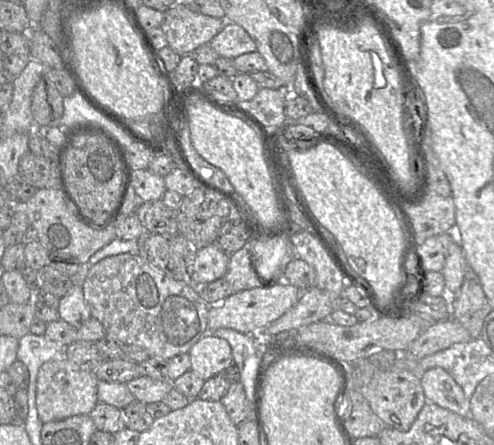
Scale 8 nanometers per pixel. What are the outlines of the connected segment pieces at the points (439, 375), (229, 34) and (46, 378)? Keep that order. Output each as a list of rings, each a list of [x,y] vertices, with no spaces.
[[[441,367],[428,369],[420,374],[420,381],[427,402],[463,417],[470,416],[470,400],[446,370]]]
[[[226,21],[223,29],[209,42],[219,56],[234,59],[245,53],[257,51],[250,35],[238,24]]]
[[[66,357],[42,364],[36,381],[36,406],[41,422],[63,420],[75,415],[89,415],[98,403],[98,381],[93,371],[81,369]]]

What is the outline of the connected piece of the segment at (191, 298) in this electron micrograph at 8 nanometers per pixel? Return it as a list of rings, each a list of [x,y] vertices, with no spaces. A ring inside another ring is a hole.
[[[122,253],[112,255],[101,259],[99,262],[91,266],[88,274],[82,285],[84,300],[90,312],[91,317],[96,318],[104,327],[106,336],[110,336],[114,340],[123,344],[131,344],[145,349],[150,357],[160,357],[166,360],[182,353],[188,353],[191,347],[204,335],[208,334],[208,307],[198,293],[198,287],[192,282],[183,282],[182,280],[174,279],[165,274],[162,270],[151,266],[138,253]]]

